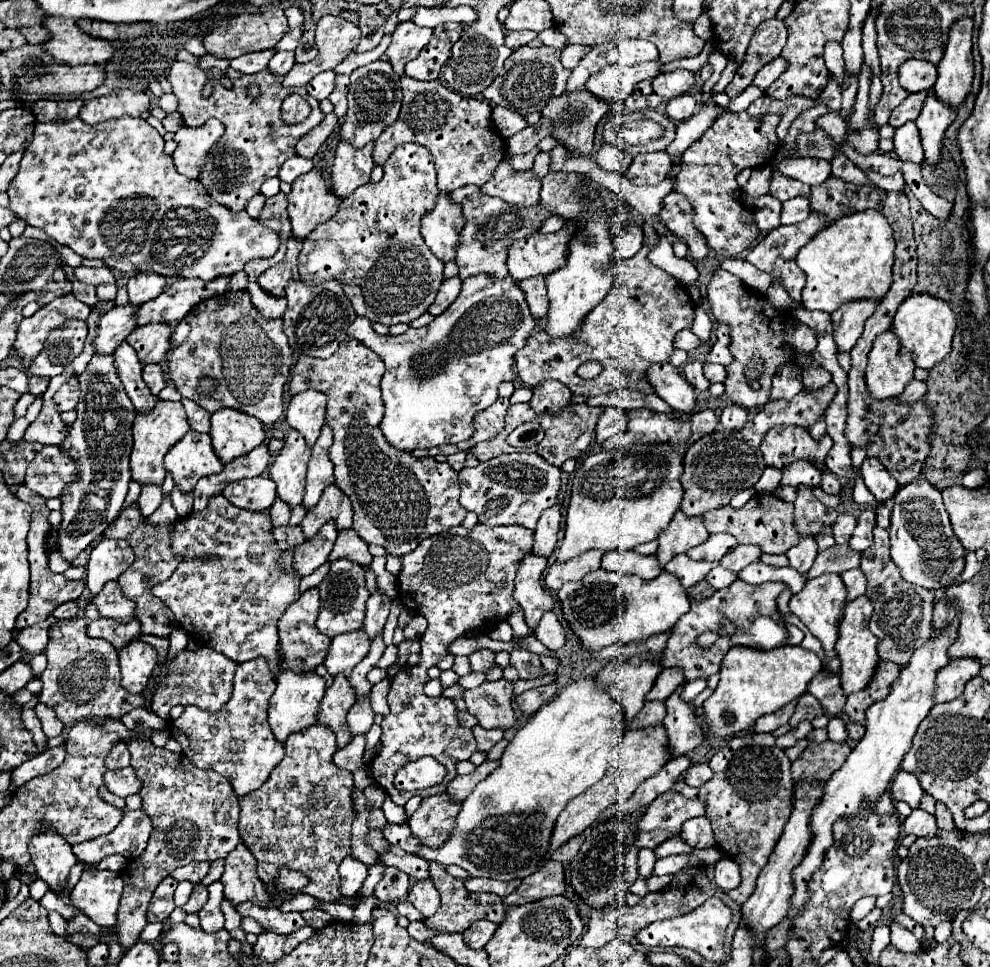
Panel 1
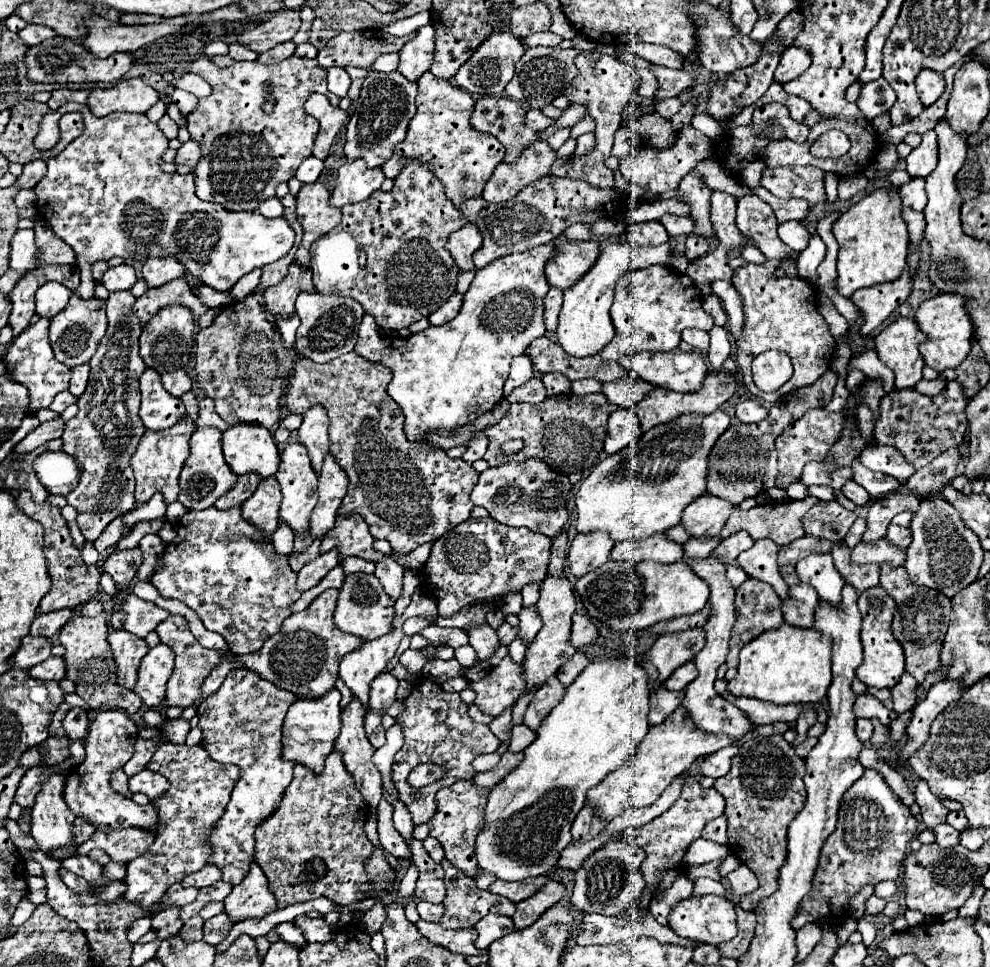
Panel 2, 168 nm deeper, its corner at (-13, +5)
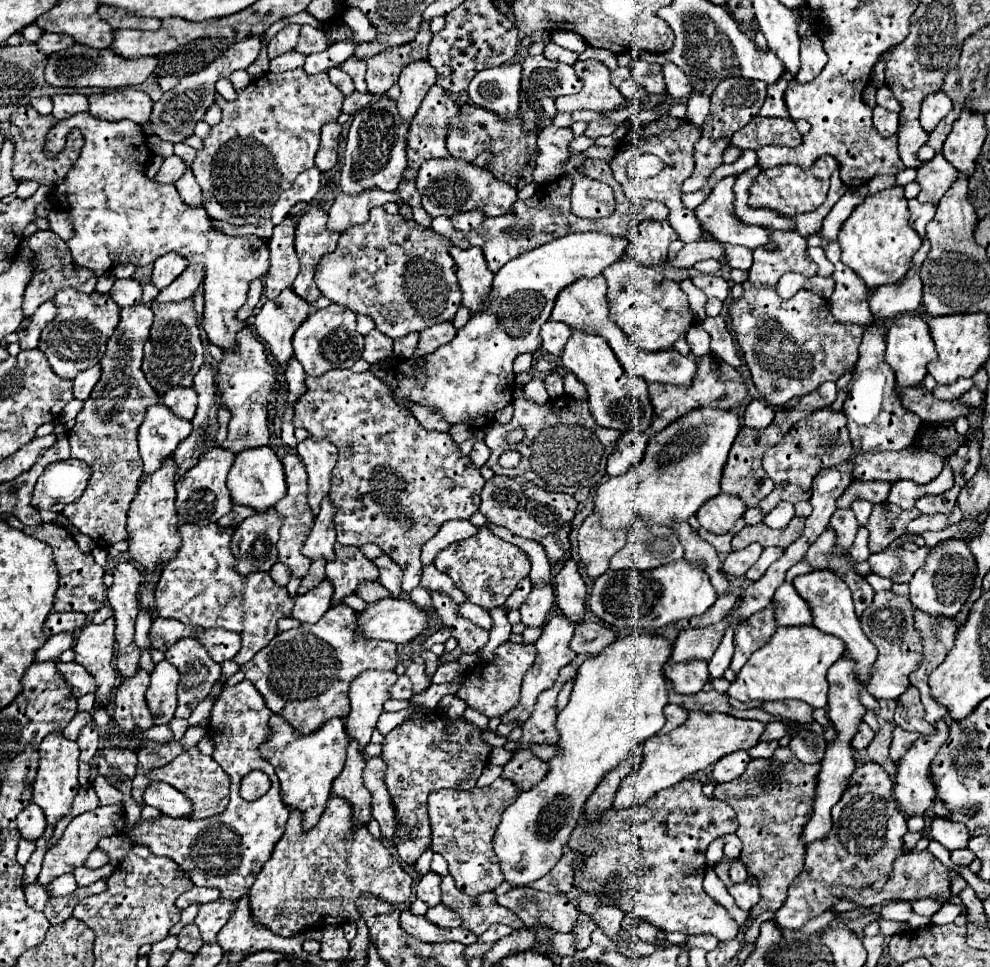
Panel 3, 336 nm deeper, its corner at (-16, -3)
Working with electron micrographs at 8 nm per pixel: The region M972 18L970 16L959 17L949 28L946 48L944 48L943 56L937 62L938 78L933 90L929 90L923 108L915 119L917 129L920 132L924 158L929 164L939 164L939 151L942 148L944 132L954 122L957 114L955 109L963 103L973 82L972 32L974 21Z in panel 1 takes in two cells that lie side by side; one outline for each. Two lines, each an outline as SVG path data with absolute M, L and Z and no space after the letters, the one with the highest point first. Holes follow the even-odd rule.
M962 16L948 30L944 53L937 62L938 78L933 92L951 108L958 108L970 92L974 63L972 63L973 17Z
M929 90L920 114L915 119L920 132L924 158L929 164L939 164L939 151L942 148L943 136L948 126L954 122L957 111Z

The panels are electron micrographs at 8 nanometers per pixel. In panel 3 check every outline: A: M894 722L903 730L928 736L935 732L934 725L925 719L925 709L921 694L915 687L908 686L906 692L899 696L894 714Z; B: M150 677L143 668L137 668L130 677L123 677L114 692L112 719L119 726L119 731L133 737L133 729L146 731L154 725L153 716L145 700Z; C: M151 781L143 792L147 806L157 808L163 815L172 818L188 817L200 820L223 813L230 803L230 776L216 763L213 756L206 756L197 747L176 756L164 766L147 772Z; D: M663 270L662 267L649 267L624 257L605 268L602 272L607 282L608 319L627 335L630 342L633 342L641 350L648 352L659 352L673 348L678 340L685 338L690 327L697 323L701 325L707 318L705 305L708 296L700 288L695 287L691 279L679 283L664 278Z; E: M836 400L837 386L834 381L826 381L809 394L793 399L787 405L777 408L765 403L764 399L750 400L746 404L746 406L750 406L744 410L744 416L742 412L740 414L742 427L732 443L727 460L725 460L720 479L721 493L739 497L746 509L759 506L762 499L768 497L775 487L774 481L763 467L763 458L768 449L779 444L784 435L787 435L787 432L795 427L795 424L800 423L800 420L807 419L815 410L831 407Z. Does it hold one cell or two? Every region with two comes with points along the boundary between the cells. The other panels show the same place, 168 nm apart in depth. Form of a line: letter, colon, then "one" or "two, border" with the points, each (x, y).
A: one
B: one
C: two, border (151, 781), (165, 781), (173, 785), (190, 802), (188, 816)
D: two, border (679, 283), (679, 287), (687, 297), (689, 309), (697, 322)
E: two, border (776, 408), (773, 418), (765, 427), (753, 429), (742, 426)

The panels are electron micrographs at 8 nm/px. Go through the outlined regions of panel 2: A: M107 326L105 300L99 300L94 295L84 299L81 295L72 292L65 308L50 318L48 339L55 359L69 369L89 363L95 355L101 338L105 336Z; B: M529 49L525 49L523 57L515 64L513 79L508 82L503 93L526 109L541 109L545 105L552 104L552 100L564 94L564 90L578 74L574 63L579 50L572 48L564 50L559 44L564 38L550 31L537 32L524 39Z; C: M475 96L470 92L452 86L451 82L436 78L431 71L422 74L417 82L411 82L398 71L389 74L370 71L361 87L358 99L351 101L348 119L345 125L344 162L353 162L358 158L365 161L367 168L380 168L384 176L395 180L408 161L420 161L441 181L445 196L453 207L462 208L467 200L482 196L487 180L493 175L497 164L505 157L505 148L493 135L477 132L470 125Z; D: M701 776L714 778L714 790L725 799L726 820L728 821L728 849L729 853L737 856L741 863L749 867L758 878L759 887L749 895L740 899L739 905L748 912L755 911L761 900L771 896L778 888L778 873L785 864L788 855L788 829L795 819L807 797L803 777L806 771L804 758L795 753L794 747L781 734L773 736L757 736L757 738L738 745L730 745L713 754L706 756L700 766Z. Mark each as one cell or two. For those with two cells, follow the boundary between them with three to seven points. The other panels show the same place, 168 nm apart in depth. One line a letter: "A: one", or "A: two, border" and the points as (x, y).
A: one
B: two, border (530, 47), (537, 45), (558, 47)
C: two, border (416, 82), (415, 112), (408, 122), (404, 138), (393, 149), (380, 168)
D: two, border (740, 747), (732, 757), (728, 771), (715, 779)

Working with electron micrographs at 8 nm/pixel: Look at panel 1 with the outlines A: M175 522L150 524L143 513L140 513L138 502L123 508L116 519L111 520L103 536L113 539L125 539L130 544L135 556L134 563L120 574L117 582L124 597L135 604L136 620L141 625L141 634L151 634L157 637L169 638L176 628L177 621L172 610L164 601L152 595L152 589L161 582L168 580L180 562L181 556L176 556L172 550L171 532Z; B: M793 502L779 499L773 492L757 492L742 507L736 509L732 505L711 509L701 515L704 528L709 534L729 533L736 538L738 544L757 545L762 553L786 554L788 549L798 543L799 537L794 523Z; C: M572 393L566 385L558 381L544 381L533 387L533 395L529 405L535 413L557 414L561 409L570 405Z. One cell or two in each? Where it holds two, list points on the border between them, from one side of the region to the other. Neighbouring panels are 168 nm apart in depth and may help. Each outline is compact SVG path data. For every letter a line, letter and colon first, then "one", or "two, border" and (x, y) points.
A: one
B: one
C: one

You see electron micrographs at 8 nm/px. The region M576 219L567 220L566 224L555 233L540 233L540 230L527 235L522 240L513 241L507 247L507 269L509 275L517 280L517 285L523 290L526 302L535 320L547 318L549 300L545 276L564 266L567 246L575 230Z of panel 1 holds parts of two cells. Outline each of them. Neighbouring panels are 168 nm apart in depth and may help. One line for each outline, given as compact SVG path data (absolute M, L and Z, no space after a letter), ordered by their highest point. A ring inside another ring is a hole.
M576 219L555 233L540 233L540 230L527 235L522 240L513 241L507 247L507 269L509 275L520 281L527 277L547 276L566 261L567 246L575 230Z
M545 276L527 277L527 279L517 281L520 289L526 298L526 302L535 320L547 318L549 300Z

